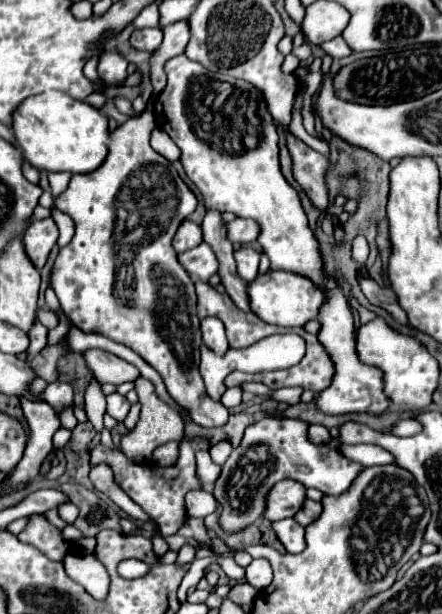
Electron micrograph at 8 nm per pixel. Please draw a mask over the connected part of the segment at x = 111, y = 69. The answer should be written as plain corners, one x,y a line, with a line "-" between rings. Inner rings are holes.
116,49
114,51
102,51
100,57
98,57
98,73
108,83
124,81
126,75
128,75
126,67
128,67
128,61

